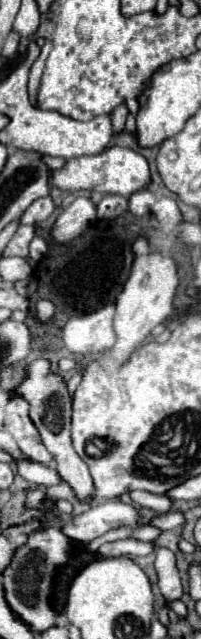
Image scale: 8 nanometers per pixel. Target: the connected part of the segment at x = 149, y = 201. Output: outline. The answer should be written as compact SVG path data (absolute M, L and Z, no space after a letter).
M142 188L142 190L134 192L134 194L128 198L130 212L132 212L134 216L144 216L146 212L150 212L152 206L154 206L154 202L156 202L156 196L154 196L148 188Z

